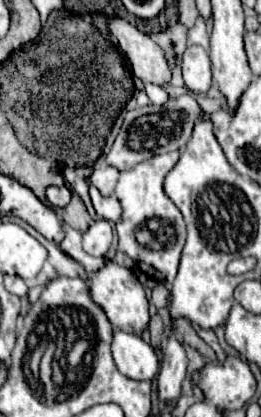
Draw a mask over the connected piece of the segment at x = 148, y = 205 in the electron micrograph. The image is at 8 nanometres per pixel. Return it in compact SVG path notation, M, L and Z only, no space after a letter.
M167 152L143 160L131 170L121 172L115 196L123 206L123 216L117 222L119 250L129 254L135 264L153 280L171 284L177 274L179 256L185 244L185 222L179 208L165 196L163 178L179 160L179 152Z

